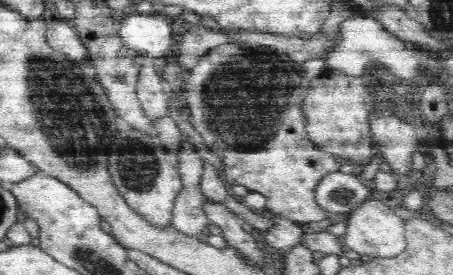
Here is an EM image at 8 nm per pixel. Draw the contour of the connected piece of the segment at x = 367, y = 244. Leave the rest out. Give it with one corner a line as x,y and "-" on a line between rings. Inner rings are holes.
373,196
354,209
347,217
346,234
342,242
359,255
368,255
373,259
394,258
406,250
405,220
396,215
391,201
382,196

